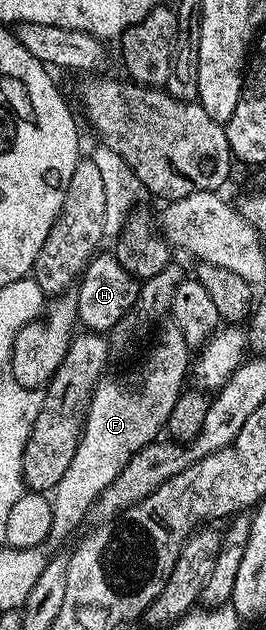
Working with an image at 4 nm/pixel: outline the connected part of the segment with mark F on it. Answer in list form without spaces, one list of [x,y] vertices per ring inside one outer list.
[[[170,318],[158,325],[154,340],[155,345],[140,368],[124,376],[115,376],[112,380],[100,380],[91,395],[91,403],[81,424],[77,454],[73,454],[73,462],[69,462],[65,478],[57,482],[49,496],[52,525],[46,545],[55,548],[53,550],[60,549],[57,547],[63,539],[88,517],[95,499],[103,493],[105,486],[109,486],[109,482],[113,482],[113,478],[117,478],[117,474],[121,474],[121,470],[125,470],[129,458],[166,429],[169,410],[173,410],[180,392],[184,391],[183,378],[186,374],[188,377],[193,352],[188,348],[181,330],[177,330],[177,322]]]

